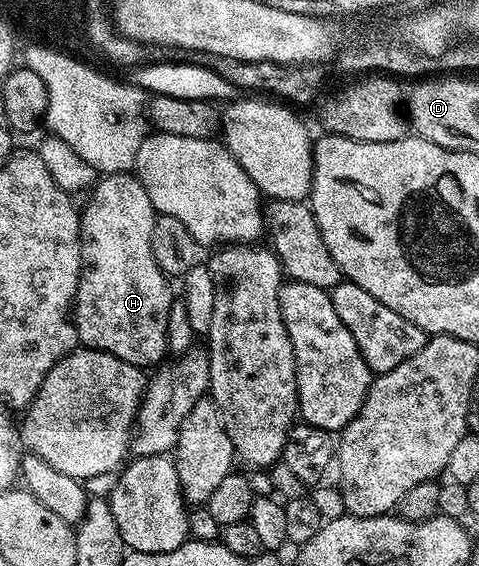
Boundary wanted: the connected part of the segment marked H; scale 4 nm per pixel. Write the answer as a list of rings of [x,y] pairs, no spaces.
[[[130,172],[99,177],[88,197],[86,210],[84,206],[80,214],[82,275],[72,307],[72,321],[78,327],[79,343],[139,368],[157,367],[168,354],[168,312],[176,298],[170,295],[171,279],[156,264],[156,256],[152,256],[152,228],[156,217],[152,200],[148,200],[148,192],[144,192],[141,180]]]

